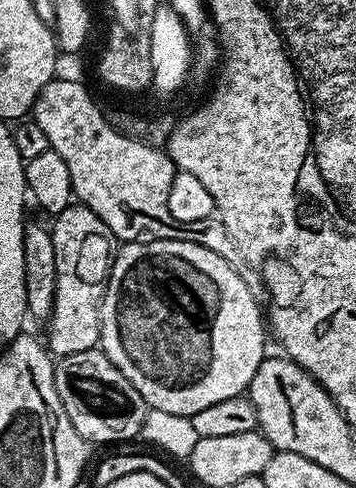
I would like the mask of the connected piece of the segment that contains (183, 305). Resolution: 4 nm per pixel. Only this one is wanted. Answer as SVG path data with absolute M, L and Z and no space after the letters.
M164 238L128 242L118 247L111 264L111 275L107 277L107 291L103 293L103 311L99 314L101 350L120 370L121 376L125 376L125 380L129 380L133 388L140 393L150 409L160 409L163 412L172 413L173 416L191 419L195 414L205 412L205 408L213 408L215 404L240 397L250 387L257 368L265 357L265 351L263 351L265 314L261 306L259 310L259 306L260 303L249 292L243 274L236 267L230 266L221 256L217 256L215 252L209 252L207 248L201 248L192 242Z

